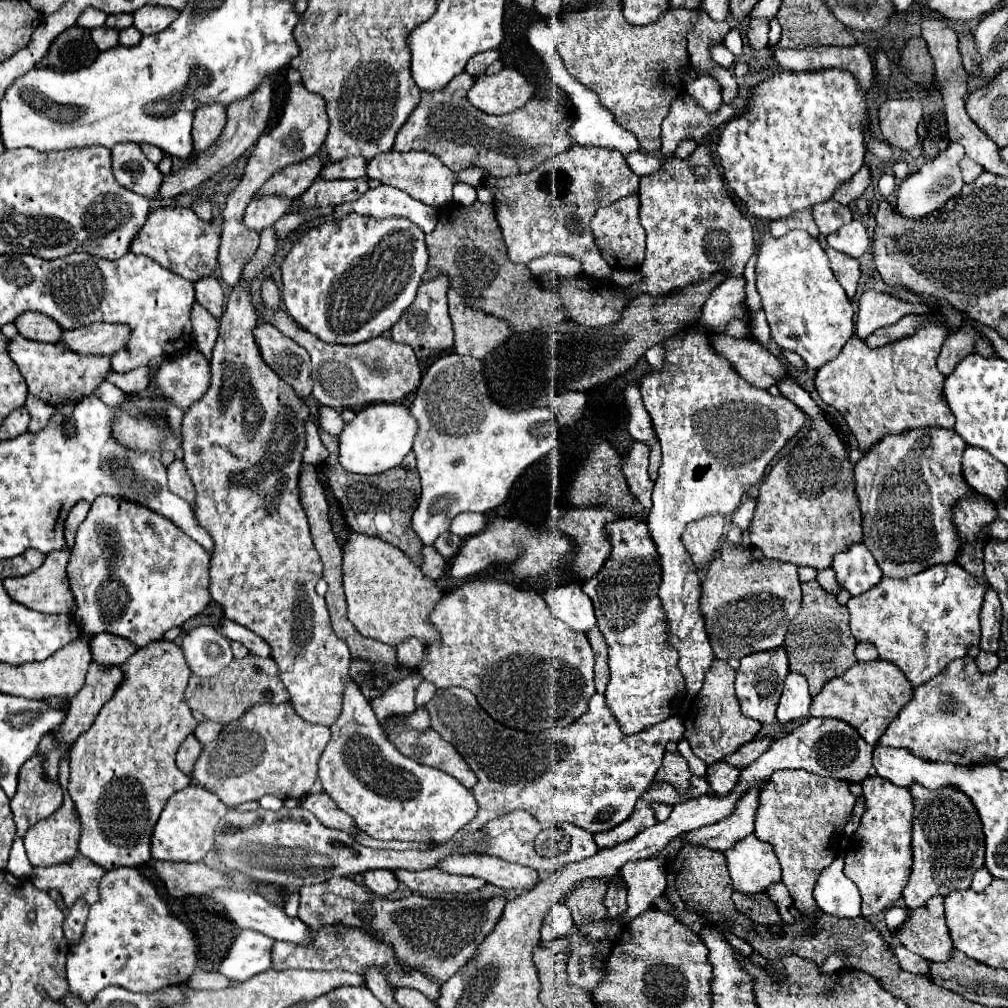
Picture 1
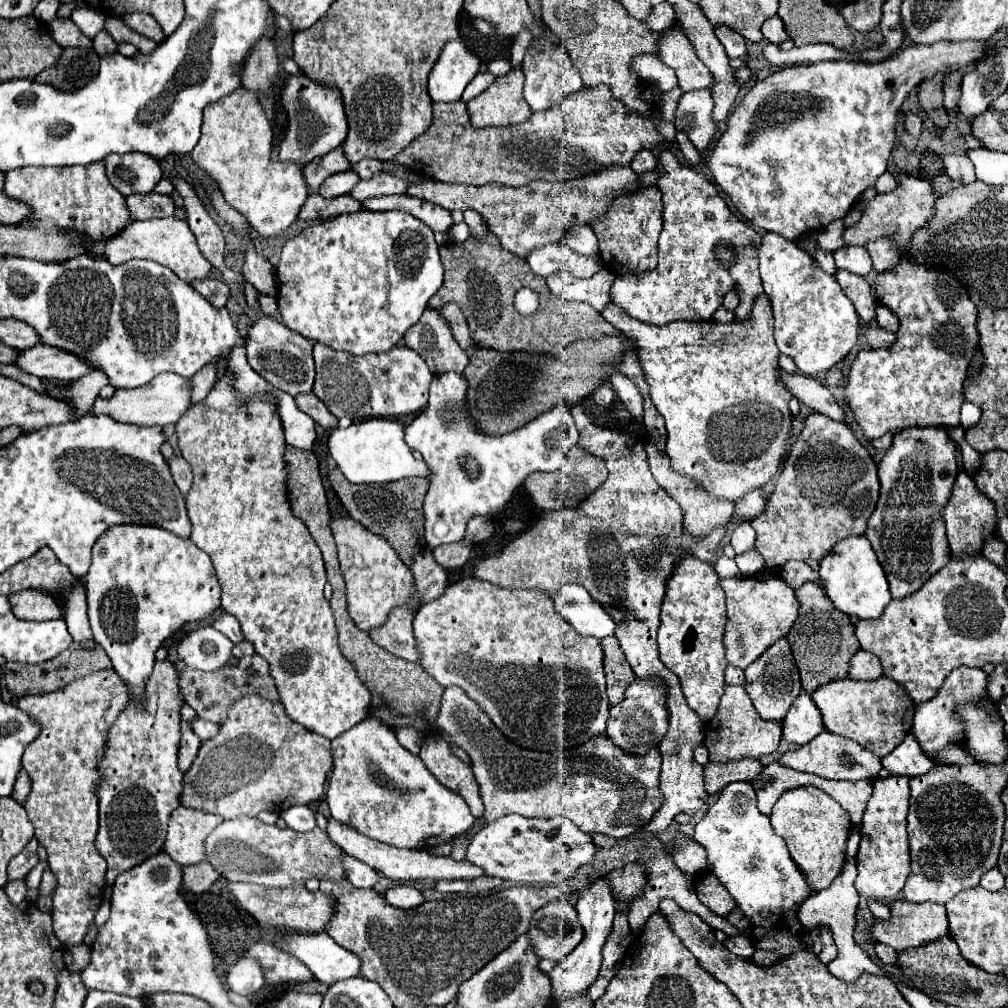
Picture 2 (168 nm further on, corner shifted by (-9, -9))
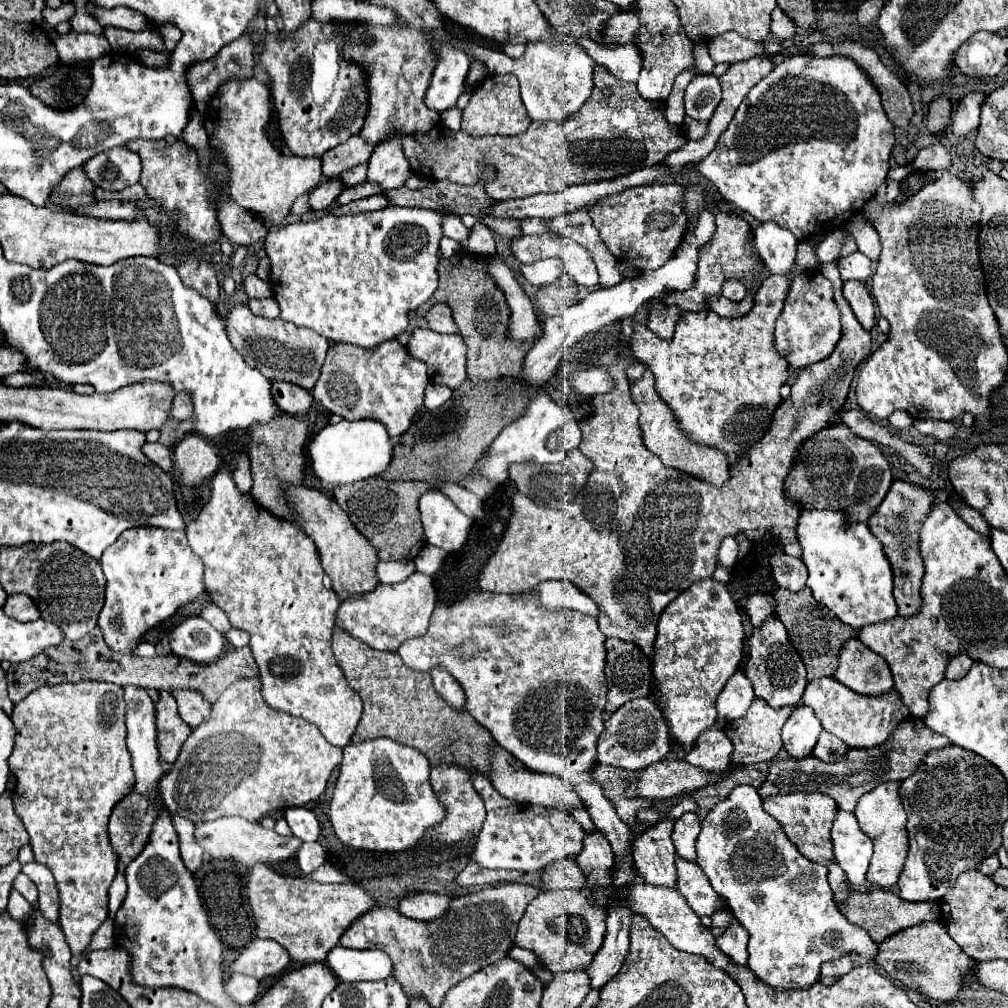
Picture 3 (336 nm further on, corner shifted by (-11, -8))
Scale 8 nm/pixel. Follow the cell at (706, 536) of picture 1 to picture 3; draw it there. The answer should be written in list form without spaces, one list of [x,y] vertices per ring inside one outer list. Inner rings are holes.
[[[645,370],[645,376],[639,384],[631,384],[631,396],[633,396],[633,402],[641,410],[639,424],[643,430],[643,444],[649,452],[653,452],[657,458],[661,458],[661,462],[667,468],[675,468],[679,472],[695,476],[695,478],[703,480],[705,484],[711,484],[715,488],[723,488],[727,484],[729,466],[727,466],[725,456],[715,448],[699,448],[697,444],[689,444],[689,440],[677,428],[677,422],[675,422],[669,406],[655,392],[655,380],[649,370]]]

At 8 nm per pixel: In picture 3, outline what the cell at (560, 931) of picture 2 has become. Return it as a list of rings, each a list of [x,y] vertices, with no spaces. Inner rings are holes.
[[[543,890],[525,910],[515,944],[537,954],[539,962],[555,972],[585,970],[593,954],[599,950],[605,934],[605,908],[595,908],[583,894],[575,890]]]

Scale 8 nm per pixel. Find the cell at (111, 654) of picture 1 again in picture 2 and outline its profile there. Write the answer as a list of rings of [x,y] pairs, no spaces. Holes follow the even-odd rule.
[[[115,671],[113,673],[91,673],[89,677],[81,677],[63,689],[41,693],[41,695],[25,695],[25,697],[19,697],[17,701],[17,707],[25,711],[29,719],[41,727],[33,745],[25,749],[23,759],[21,759],[21,767],[27,771],[31,779],[31,793],[27,795],[23,807],[29,815],[29,821],[35,827],[35,839],[47,851],[49,869],[57,877],[51,917],[53,917],[53,933],[65,947],[83,943],[83,937],[87,935],[89,925],[93,923],[93,917],[99,905],[103,903],[107,863],[95,847],[97,821],[99,821],[97,817],[99,799],[95,793],[101,781],[97,767],[107,747],[107,733],[111,725],[115,723],[115,719],[119,717],[121,709],[125,709],[125,705],[127,705],[125,683],[121,681],[121,677],[117,677]]]

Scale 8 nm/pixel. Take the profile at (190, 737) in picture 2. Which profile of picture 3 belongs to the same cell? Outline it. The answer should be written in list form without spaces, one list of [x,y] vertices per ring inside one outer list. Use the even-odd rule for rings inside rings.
[[[159,692],[161,700],[157,702],[157,746],[161,758],[171,766],[179,758],[179,746],[191,734],[191,726],[179,720],[179,710],[171,692]]]

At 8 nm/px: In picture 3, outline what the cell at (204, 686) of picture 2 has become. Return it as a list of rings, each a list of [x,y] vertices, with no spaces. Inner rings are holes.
[[[95,628],[81,640],[75,640],[75,642],[67,640],[61,646],[49,648],[43,654],[31,658],[27,662],[11,664],[11,668],[7,670],[9,698],[13,702],[23,700],[29,692],[41,688],[41,686],[53,686],[53,684],[63,684],[63,682],[81,682],[81,680],[101,680],[101,682],[113,682],[119,686],[139,684],[139,686],[145,686],[151,690],[163,688],[167,692],[193,690],[193,692],[199,692],[209,704],[215,704],[217,696],[223,694],[223,690],[227,690],[235,680],[243,680],[243,678],[259,678],[259,670],[257,670],[257,664],[255,664],[249,648],[231,650],[229,654],[221,656],[219,660],[215,660],[209,666],[197,666],[195,662],[179,658],[175,654],[153,656],[153,658],[117,654],[105,644],[99,628]]]

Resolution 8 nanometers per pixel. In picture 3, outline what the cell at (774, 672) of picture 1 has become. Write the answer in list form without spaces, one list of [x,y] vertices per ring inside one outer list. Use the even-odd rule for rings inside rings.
[[[771,616],[761,630],[753,632],[749,640],[749,660],[745,666],[745,676],[751,680],[755,696],[763,698],[775,710],[783,706],[797,706],[801,702],[807,686],[805,666],[801,662],[801,656],[791,646],[783,622],[775,616]]]

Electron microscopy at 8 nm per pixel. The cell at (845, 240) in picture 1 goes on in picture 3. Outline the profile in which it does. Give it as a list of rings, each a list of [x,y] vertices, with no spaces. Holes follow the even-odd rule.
[[[853,252],[849,256],[843,256],[837,260],[839,264],[839,272],[841,272],[841,280],[859,280],[859,282],[867,282],[867,278],[871,276],[871,260],[861,254],[861,252]]]

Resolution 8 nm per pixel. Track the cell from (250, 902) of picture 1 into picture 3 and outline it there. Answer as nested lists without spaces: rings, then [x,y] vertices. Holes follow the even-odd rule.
[[[343,946],[331,948],[325,964],[331,968],[339,982],[361,982],[361,980],[385,980],[391,976],[391,960],[385,952],[373,950],[351,950]]]

